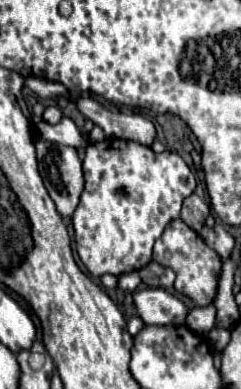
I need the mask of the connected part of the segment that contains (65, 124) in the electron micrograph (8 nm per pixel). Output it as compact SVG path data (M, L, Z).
M63 117L57 125L51 123L37 123L37 135L43 141L53 141L53 143L61 143L61 145L71 145L71 147L85 147L85 139L81 135L81 131L77 129L77 125L69 119Z

